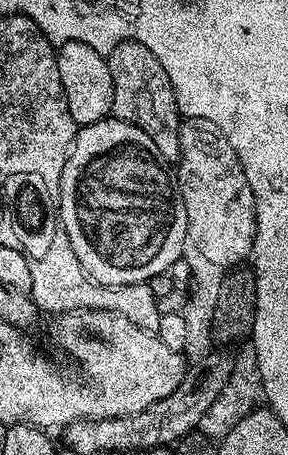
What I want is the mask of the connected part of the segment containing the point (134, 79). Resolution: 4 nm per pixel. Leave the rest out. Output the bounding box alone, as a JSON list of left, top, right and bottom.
[106,40,183,162]

